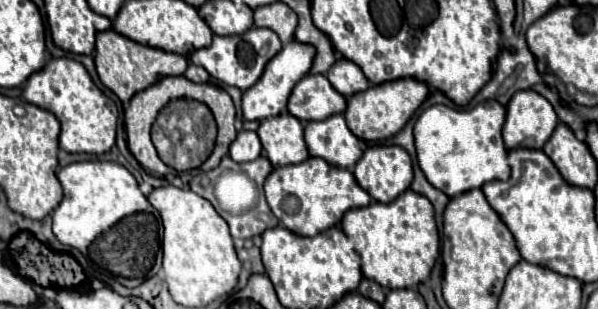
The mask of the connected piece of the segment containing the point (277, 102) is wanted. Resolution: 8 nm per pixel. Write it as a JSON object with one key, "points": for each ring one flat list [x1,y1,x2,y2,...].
{"points":[[293,39,291,43,283,45,281,51,265,65,265,71,259,77,259,81,243,93,243,117,249,121,261,121,271,115,279,115,287,107,287,99,295,83,309,73,313,59,315,59,315,47,309,43,299,43]]}

